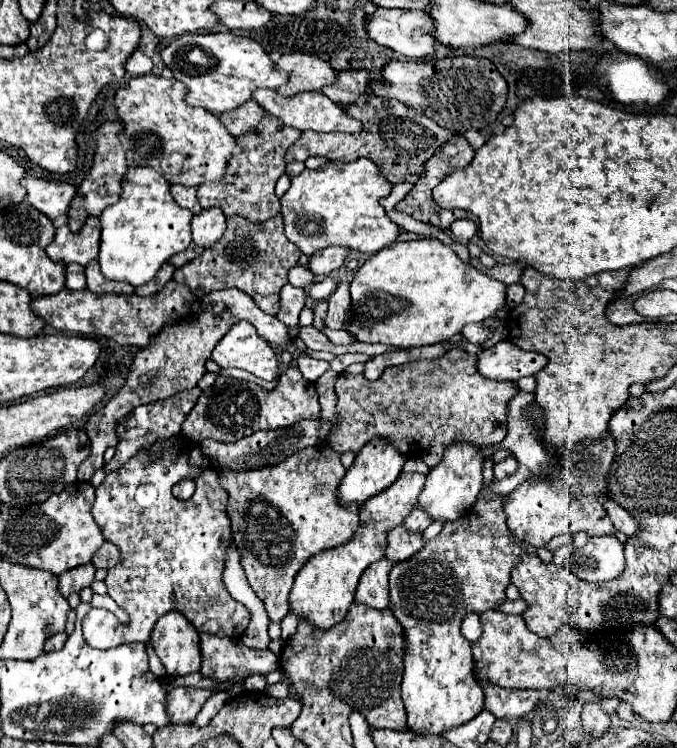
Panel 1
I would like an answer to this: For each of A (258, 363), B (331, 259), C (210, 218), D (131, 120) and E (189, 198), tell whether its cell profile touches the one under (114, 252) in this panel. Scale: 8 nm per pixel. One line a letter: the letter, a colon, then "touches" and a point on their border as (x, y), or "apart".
A: apart
B: apart
C: touches (191, 229)
D: touches (153, 169)
E: touches (178, 203)

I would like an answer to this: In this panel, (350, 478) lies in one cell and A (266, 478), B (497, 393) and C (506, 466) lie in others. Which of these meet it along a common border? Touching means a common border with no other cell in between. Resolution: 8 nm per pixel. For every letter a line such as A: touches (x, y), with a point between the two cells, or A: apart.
A: touches (338, 496)
B: touches (387, 444)
C: apart

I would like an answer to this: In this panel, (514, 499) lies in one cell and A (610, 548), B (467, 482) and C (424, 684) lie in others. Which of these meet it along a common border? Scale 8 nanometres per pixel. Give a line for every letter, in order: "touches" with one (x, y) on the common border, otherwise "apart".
A: touches (601, 535)
B: apart
C: touches (505, 515)

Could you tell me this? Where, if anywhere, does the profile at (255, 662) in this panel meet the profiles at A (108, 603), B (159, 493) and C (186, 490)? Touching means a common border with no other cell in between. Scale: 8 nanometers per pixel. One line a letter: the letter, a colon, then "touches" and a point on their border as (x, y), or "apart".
A: apart
B: touches (220, 635)
C: apart

